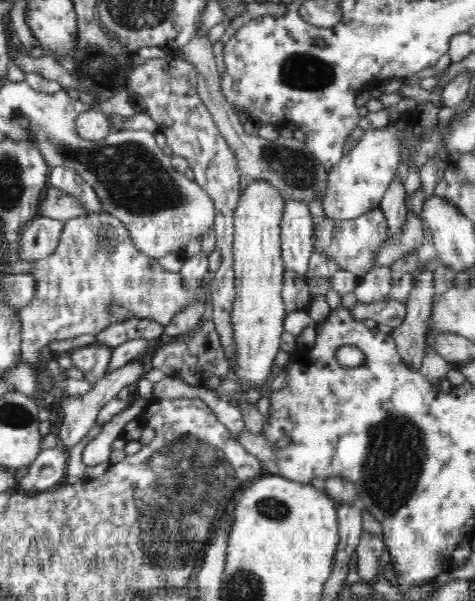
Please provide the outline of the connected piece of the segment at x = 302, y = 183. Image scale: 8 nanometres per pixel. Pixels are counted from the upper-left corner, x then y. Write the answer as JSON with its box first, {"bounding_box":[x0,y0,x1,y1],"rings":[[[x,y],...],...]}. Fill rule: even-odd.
{"bounding_box":[180,20,329,205],"rings":[[[201,20],[198,22],[198,32],[195,37],[186,43],[180,51],[185,54],[186,59],[191,61],[196,69],[199,99],[205,108],[209,109],[209,113],[211,113],[211,117],[213,117],[213,121],[215,121],[215,125],[224,137],[226,144],[235,152],[239,173],[248,176],[248,180],[261,179],[261,181],[273,183],[285,202],[290,200],[305,201],[305,205],[309,205],[317,196],[322,202],[328,183],[329,166],[319,161],[319,158],[309,151],[304,142],[299,140],[285,140],[279,137],[276,141],[271,142],[271,140],[260,138],[259,135],[246,134],[237,113],[231,109],[231,105],[227,103],[227,99],[223,95],[221,77],[217,70],[217,60],[213,55],[213,46],[208,38],[208,31],[203,32],[200,27]]]}

